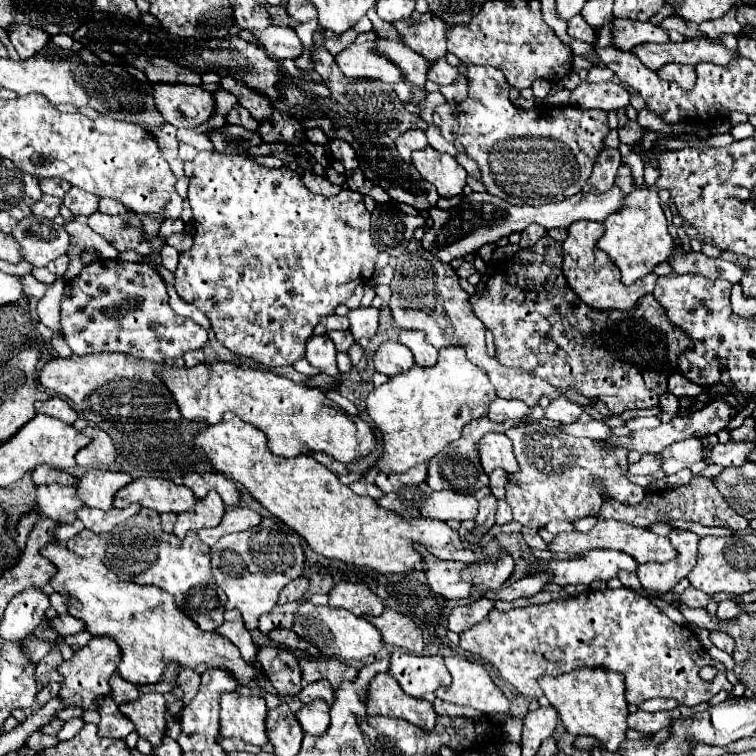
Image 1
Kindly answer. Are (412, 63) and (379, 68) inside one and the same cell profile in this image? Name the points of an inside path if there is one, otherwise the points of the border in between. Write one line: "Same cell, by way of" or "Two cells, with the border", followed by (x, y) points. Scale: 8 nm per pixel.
Two cells, with the border (375, 41), (375, 49), (378, 51), (378, 54), (381, 54), (384, 58), (390, 59), (390, 62), (396, 63), (399, 67), (401, 67), (406, 81)

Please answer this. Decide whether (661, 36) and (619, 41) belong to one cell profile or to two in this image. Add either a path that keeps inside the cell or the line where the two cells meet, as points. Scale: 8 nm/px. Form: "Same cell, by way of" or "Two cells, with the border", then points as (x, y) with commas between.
Same cell, by way of (630, 40)

